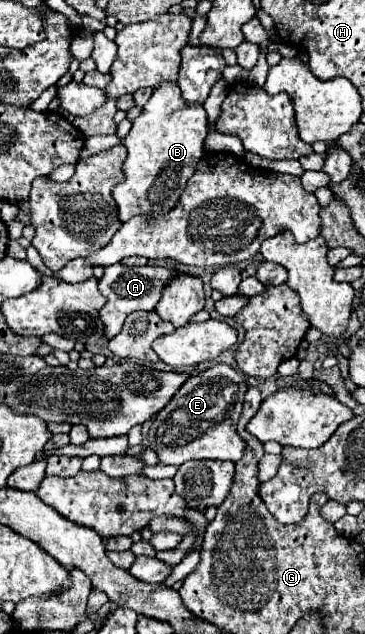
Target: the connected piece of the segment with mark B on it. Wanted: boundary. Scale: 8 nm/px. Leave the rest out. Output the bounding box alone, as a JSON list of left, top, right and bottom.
[113,83,205,223]

